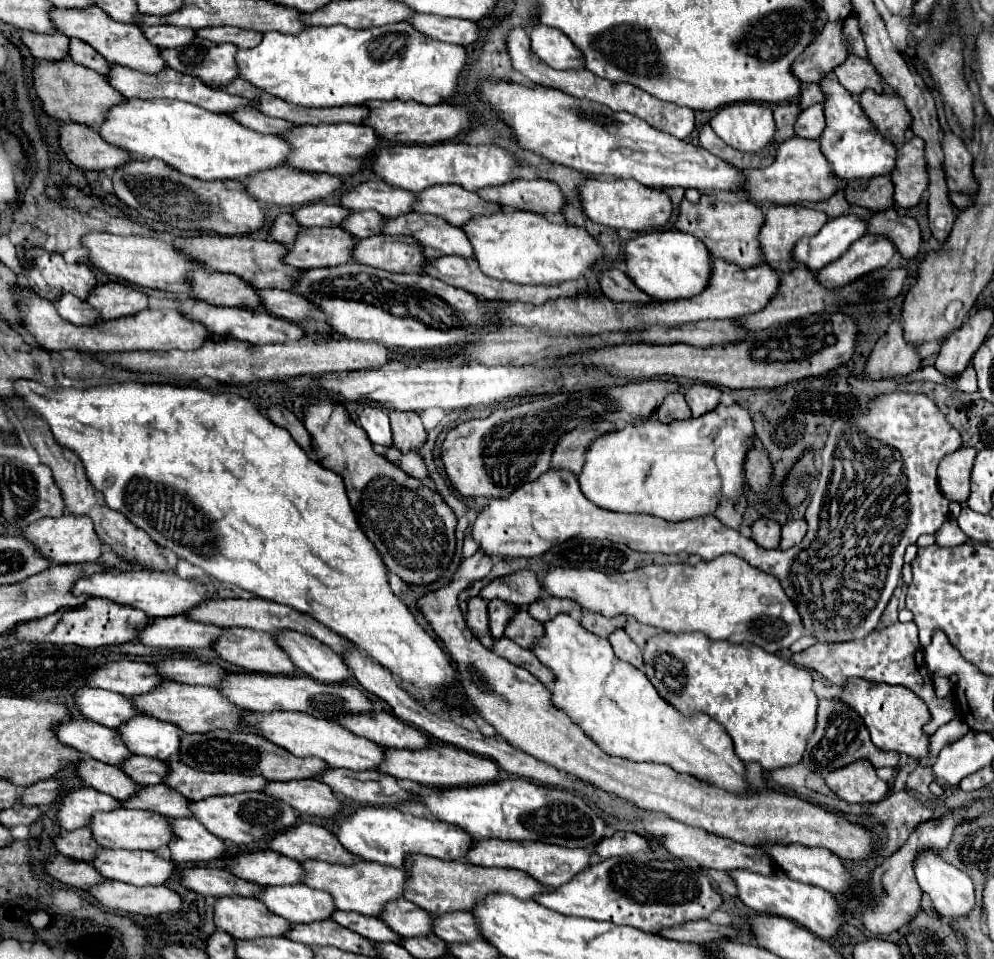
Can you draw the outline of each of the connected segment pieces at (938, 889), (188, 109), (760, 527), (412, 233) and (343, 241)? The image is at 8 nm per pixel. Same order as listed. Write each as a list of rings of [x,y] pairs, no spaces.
[[[919,849],[919,855],[915,857],[915,877],[917,877],[917,883],[923,889],[923,893],[927,893],[931,897],[933,907],[943,917],[957,919],[957,917],[967,915],[973,909],[973,905],[975,905],[975,891],[973,891],[971,879],[963,871],[951,867],[937,851],[933,851],[933,849]]]
[[[125,99],[107,111],[107,117],[97,131],[107,143],[121,147],[127,153],[133,153],[139,159],[161,159],[165,165],[181,171],[183,175],[205,179],[205,181],[245,179],[251,171],[279,167],[285,163],[285,157],[289,151],[287,143],[283,143],[279,135],[263,135],[263,133],[239,127],[239,123],[233,123],[233,119],[227,117],[225,113],[209,113],[209,111],[203,111],[201,107],[187,105],[175,99],[149,99],[149,101]]]
[[[757,519],[751,525],[751,537],[757,545],[761,545],[763,549],[775,549],[779,547],[779,533],[781,533],[781,525],[773,519]]]
[[[411,211],[397,217],[383,217],[381,235],[403,235],[415,239],[427,259],[445,255],[471,257],[471,243],[467,243],[461,227],[453,227],[435,215],[415,215]]]
[[[309,227],[301,229],[293,241],[293,245],[287,247],[287,255],[283,257],[283,263],[297,267],[297,269],[311,269],[311,267],[333,267],[339,263],[351,261],[351,247],[355,245],[355,239],[347,235],[341,227]]]

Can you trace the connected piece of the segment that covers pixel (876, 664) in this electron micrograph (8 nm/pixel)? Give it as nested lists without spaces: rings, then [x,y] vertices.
[[[913,621],[895,623],[887,629],[873,631],[871,635],[867,635],[867,639],[859,639],[859,641],[851,641],[851,643],[815,643],[813,647],[809,647],[805,651],[795,653],[791,657],[791,663],[797,667],[805,667],[805,669],[813,669],[813,671],[821,673],[833,685],[841,685],[849,677],[861,677],[867,681],[901,685],[901,687],[911,689],[929,707],[931,719],[925,723],[925,729],[923,729],[927,735],[933,735],[937,727],[949,723],[959,713],[959,705],[957,705],[957,701],[953,701],[953,697],[941,699],[935,695],[933,679],[923,663],[923,647],[919,645],[917,627]]]

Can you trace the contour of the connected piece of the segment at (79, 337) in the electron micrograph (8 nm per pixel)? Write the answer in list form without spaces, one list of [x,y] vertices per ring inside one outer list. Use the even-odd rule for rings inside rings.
[[[17,289],[23,327],[33,333],[33,337],[51,351],[77,351],[77,353],[111,353],[111,351],[193,351],[201,347],[211,333],[199,321],[187,319],[179,309],[145,309],[133,317],[121,317],[115,321],[103,321],[103,327],[75,327],[59,317],[57,309],[39,299],[31,289]]]

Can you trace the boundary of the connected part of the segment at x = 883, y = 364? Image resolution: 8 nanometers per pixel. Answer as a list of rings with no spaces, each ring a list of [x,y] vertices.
[[[893,321],[885,335],[879,337],[865,367],[865,379],[905,377],[921,367],[919,349],[903,339],[901,321]]]

